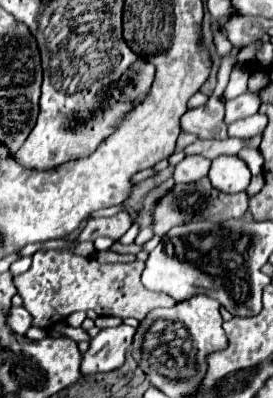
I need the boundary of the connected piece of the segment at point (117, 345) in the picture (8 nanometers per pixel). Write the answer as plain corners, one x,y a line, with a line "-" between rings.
120,324
116,328
104,328
90,340
90,348
82,360
82,374
112,372
124,364
126,352
132,344
134,328

